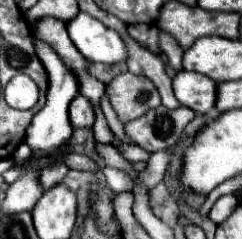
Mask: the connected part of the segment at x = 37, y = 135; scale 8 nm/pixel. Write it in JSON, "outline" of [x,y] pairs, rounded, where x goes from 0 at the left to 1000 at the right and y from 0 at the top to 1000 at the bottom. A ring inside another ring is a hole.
{"outline":[[[140,142],[140,201],[149,201],[149,226],[157,226],[157,243],[165,243],[165,259],[182,268],[182,293],[190,293],[190,310],[198,310],[198,377],[190,377],[190,444],[132,494],[132,510],[124,510],[116,544],[107,544],[107,586],[99,586],[99,594],[107,594],[140,636],[149,636],[149,628],[182,628],[182,636],[215,644],[215,636],[231,636],[256,603],[273,603],[281,577],[298,569],[298,544],[306,544],[306,536],[298,536],[289,494],[281,494],[281,444],[289,444],[289,427],[322,402],[322,385],[331,385],[331,343],[322,343],[314,310],[306,310],[289,285],[273,285],[264,259],[248,259],[256,243],[231,226],[231,209],[223,209],[198,176],[149,159],[149,142]]]}

